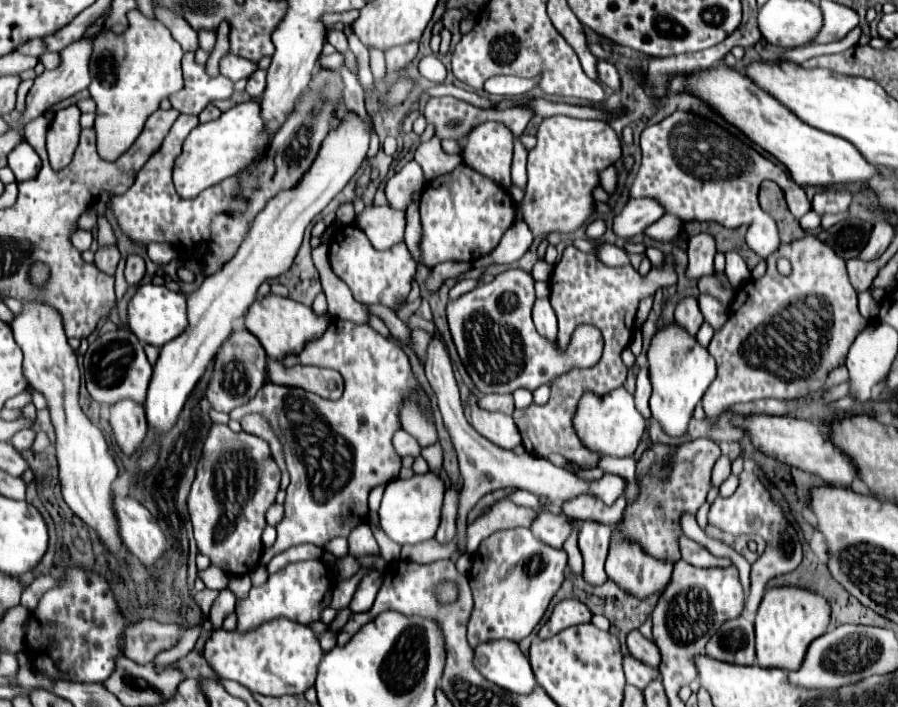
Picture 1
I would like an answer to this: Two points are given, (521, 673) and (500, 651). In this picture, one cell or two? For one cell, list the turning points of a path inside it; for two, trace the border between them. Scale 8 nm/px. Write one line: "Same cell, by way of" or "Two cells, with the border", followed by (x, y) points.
Same cell, by way of (511, 661)

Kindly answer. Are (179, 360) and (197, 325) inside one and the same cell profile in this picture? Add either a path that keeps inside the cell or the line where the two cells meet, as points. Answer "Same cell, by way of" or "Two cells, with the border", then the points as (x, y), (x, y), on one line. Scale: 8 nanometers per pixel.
Same cell, by way of (195, 344)

